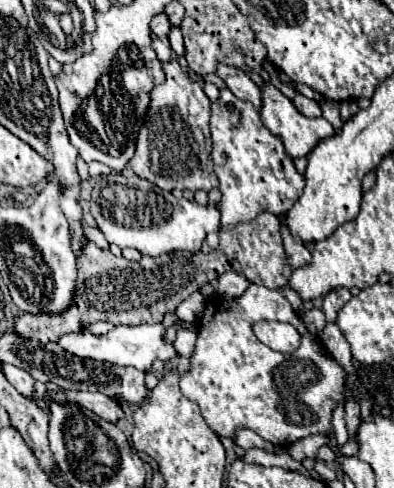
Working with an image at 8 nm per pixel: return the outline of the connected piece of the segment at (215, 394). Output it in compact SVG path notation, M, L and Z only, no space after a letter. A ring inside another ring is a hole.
M250 284L238 298L208 298L190 370L180 376L180 388L200 406L214 434L234 440L240 428L248 428L276 446L290 446L296 440L332 430L332 410L348 394L344 376L342 366L322 352L322 344L310 336L280 290ZM258 320L292 324L302 336L298 350L282 354L264 346L252 332L252 324Z

